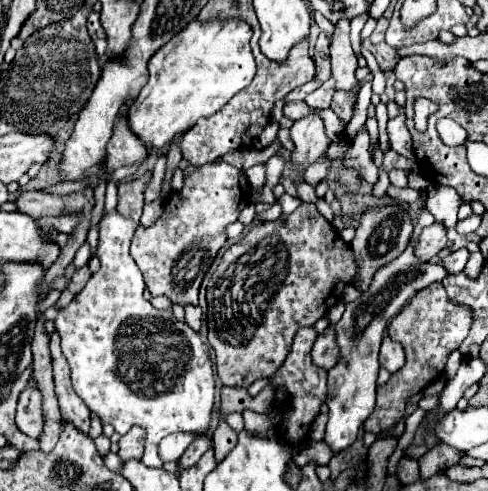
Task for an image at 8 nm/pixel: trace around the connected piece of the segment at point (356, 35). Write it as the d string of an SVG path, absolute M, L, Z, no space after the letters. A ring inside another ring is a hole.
M364 13L362 15L359 15L353 18L350 21L350 40L355 54L359 54L361 52L360 33L364 25L366 24L368 18L369 18L369 15L367 13Z

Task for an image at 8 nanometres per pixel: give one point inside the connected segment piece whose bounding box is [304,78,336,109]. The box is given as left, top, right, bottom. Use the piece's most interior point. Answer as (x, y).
(321, 98)

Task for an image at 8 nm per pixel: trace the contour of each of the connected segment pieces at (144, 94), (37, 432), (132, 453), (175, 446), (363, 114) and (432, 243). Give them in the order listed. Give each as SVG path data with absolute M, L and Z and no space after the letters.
M197 18L191 20L171 42L167 42L163 48L159 48L153 58L147 64L149 80L143 86L141 94L129 108L129 126L131 130L143 140L151 142L153 148L167 146L177 132L189 130L199 118L213 116L219 112L237 92L247 88L255 76L255 60L249 48L249 40L253 36L253 30L247 22L241 22L237 18L211 18L209 22L199 22Z
M25 388L19 396L19 404L17 404L17 428L31 436L31 438L39 438L43 432L43 424L45 424L45 416L43 416L43 408L41 408L41 392L35 388Z
M133 426L125 436L119 440L119 458L121 460L131 460L137 458L141 460L145 450L145 430L139 426Z
M169 434L159 444L159 458L163 462L175 462L181 458L181 454L187 450L191 442L191 434Z
M371 82L363 83L358 93L356 105L354 106L353 116L347 124L345 133L349 140L354 140L358 131L365 125L367 120L367 109L371 104L373 94Z
M431 224L421 230L419 240L415 244L415 256L419 258L419 262L433 260L433 256L445 248L445 242L447 242L445 232L447 230L441 224Z

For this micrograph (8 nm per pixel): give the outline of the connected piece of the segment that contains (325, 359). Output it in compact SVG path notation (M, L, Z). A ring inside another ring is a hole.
M333 324L323 334L317 336L311 350L311 360L315 366L325 368L325 370L331 370L339 362L339 346L337 346Z

